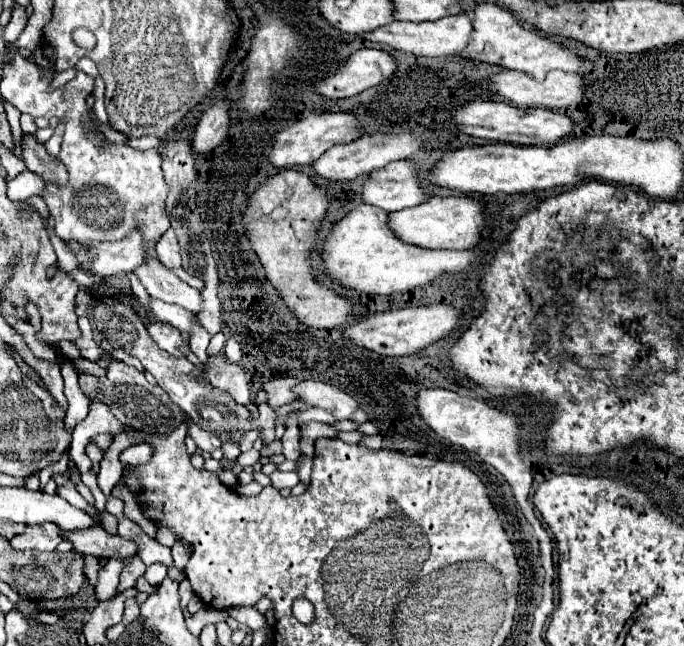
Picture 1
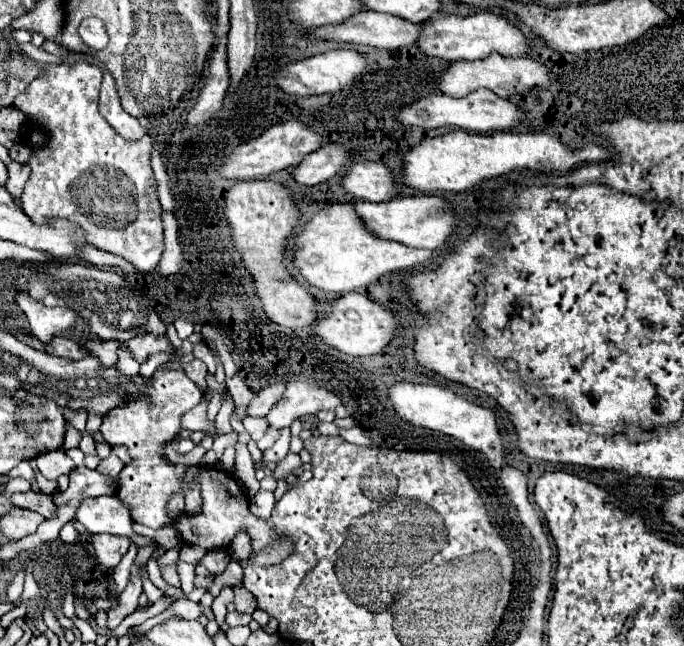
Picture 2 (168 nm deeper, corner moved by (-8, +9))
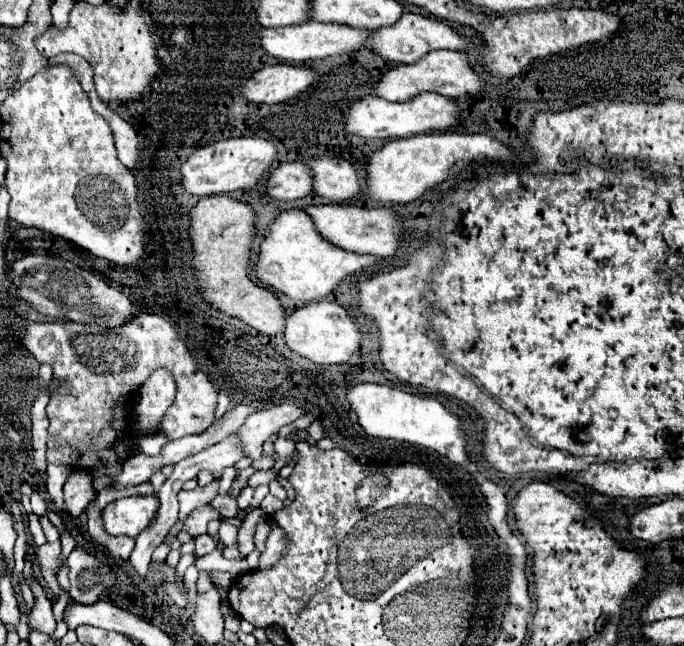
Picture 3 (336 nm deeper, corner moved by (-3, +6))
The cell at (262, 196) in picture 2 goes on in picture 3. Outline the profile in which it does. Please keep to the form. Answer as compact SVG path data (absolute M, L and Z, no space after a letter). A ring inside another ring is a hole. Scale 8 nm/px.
M227 195L203 197L189 211L189 239L193 245L193 275L197 279L201 299L213 309L235 317L265 335L283 331L285 311L275 293L261 289L249 279L249 251L255 235L255 213L247 203Z

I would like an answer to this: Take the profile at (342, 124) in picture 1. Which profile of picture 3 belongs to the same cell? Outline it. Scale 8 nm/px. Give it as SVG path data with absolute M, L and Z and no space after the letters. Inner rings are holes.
M241 137L217 141L213 145L193 151L181 165L181 187L193 197L227 195L237 189L251 189L271 169L275 161L275 145L261 137Z

